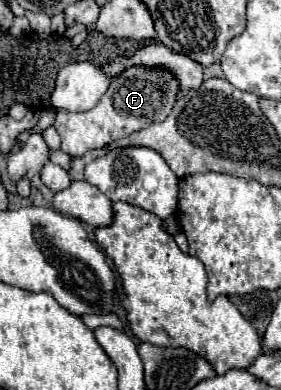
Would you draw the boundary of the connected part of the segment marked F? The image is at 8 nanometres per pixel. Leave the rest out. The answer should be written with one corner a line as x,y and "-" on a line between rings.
132,66
110,82
106,94
92,110
80,114
64,110
56,112
54,128
60,134
62,150
72,158
76,158
88,150
104,148
118,138
144,130
154,122
162,122
170,114
178,92
180,92
178,82
176,78
172,78
172,74
164,70
148,70
144,66

